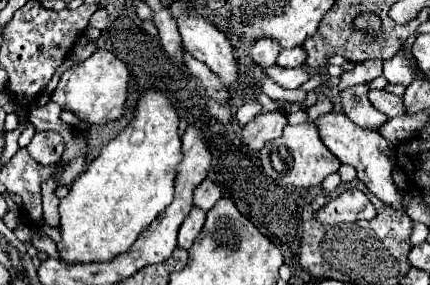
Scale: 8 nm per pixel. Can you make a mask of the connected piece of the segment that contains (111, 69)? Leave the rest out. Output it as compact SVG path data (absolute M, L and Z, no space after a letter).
M96 49L86 61L72 65L60 79L52 93L52 101L64 111L72 111L86 123L106 123L122 117L124 101L128 91L128 69L126 65L106 49Z

